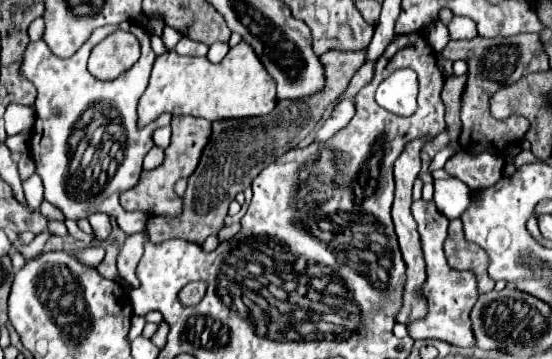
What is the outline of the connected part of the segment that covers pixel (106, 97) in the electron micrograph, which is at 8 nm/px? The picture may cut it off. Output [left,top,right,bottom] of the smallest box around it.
[19,20,171,234]

